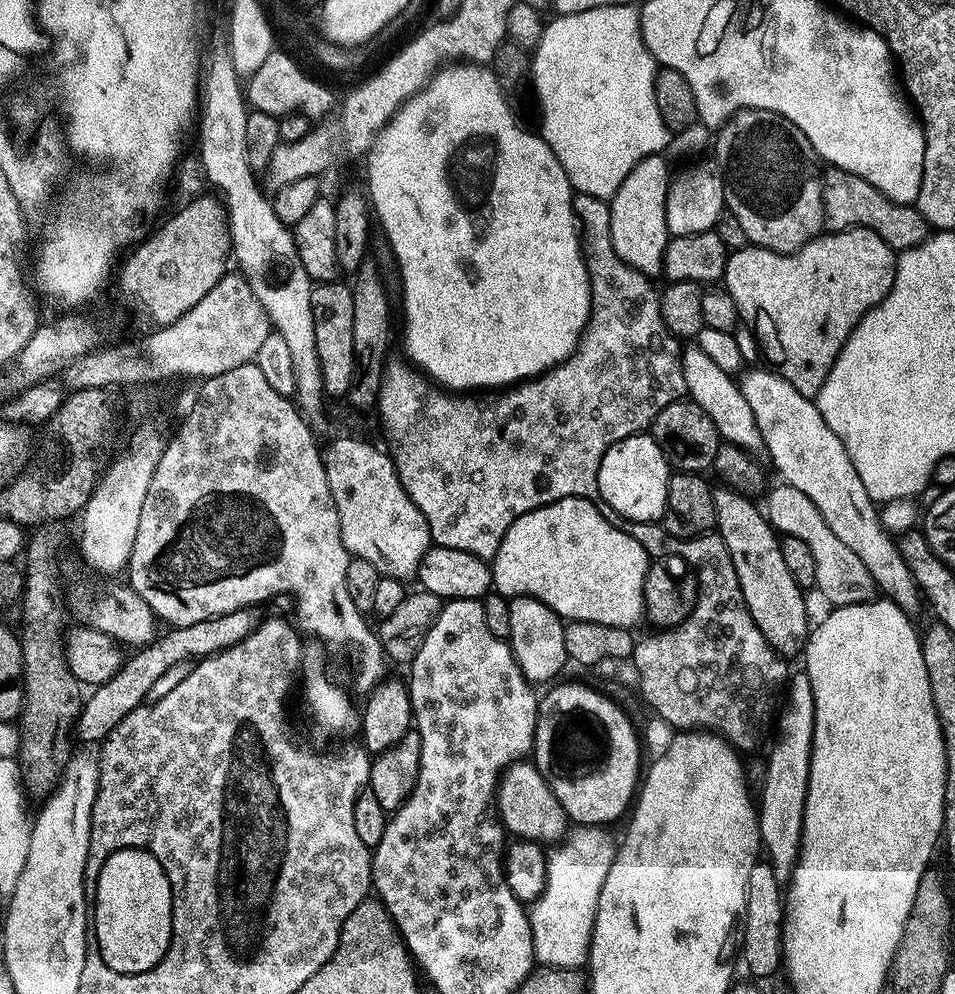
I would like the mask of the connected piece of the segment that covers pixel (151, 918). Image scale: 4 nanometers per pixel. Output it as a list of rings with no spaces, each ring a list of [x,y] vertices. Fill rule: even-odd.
[[[122,850],[108,854],[95,869],[96,889],[90,892],[90,931],[98,936],[98,948],[104,962],[114,970],[144,970],[162,954],[168,931],[168,879],[158,860],[140,850]]]

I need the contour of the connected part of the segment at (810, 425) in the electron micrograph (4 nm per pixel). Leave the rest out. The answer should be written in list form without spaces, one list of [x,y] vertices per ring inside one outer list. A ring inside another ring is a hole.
[[[752,370],[746,373],[743,378],[740,378],[739,388],[754,414],[761,434],[763,449],[766,453],[768,452],[773,466],[781,475],[780,478],[792,488],[802,491],[814,502],[815,508],[822,514],[830,530],[834,530],[834,535],[841,542],[846,542],[846,546],[850,546],[850,550],[854,550],[858,558],[862,558],[866,570],[870,570],[873,585],[879,591],[881,588],[884,591],[881,593],[887,599],[892,600],[902,611],[909,614],[915,613],[918,589],[914,578],[902,558],[897,541],[880,525],[876,502],[867,494],[866,486],[863,485],[862,478],[858,477],[858,472],[854,469],[854,464],[850,461],[850,456],[841,439],[826,424],[820,408],[811,397],[799,394],[790,382],[786,382],[775,371],[766,370]]]

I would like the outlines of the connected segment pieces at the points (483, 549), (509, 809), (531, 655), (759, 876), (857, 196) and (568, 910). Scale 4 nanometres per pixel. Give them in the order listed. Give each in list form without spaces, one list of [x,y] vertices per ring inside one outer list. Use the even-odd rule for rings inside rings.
[[[585,192],[573,195],[572,208],[576,211],[584,265],[588,271],[588,281],[592,284],[592,313],[588,316],[588,325],[584,333],[580,335],[580,341],[568,359],[557,364],[555,368],[549,368],[547,372],[541,372],[539,376],[525,380],[519,384],[505,387],[503,390],[488,390],[483,394],[453,394],[435,383],[429,382],[411,363],[389,363],[384,370],[384,381],[380,383],[380,398],[378,401],[378,413],[380,412],[380,424],[392,443],[390,455],[392,463],[396,466],[396,473],[402,482],[402,486],[408,491],[409,498],[422,510],[422,514],[428,523],[428,529],[432,535],[433,545],[454,550],[466,550],[466,554],[474,554],[478,558],[491,561],[496,555],[498,546],[506,534],[506,530],[522,514],[526,514],[535,508],[546,506],[555,500],[577,496],[595,501],[599,497],[598,478],[596,472],[600,468],[602,458],[606,450],[610,450],[612,444],[622,442],[622,438],[643,433],[651,425],[663,408],[670,406],[670,402],[681,399],[687,393],[686,380],[683,377],[682,362],[680,361],[682,344],[677,337],[662,322],[660,313],[660,292],[655,288],[653,281],[644,273],[634,270],[614,250],[614,242],[610,238],[610,210],[609,201],[602,196],[591,196]]]
[[[517,762],[504,769],[498,781],[494,808],[498,813],[499,823],[507,831],[509,828],[513,837],[521,840],[535,840],[541,845],[552,846],[563,841],[570,828],[564,808],[550,790],[544,775],[532,762]]]
[[[513,596],[507,603],[509,612],[507,641],[512,645],[512,657],[518,662],[522,674],[536,686],[555,681],[557,679],[555,676],[563,670],[564,664],[569,663],[564,637],[565,621],[560,619],[557,612],[550,610],[550,606],[538,602],[533,596]]]
[[[757,862],[750,870],[750,882],[746,886],[746,906],[742,917],[742,960],[752,976],[772,976],[781,971],[784,959],[784,922],[786,896],[782,882],[774,874],[772,865]]]
[[[829,167],[823,173],[824,226],[829,232],[844,232],[847,228],[869,228],[886,241],[893,250],[918,246],[930,235],[930,225],[915,206],[899,204],[884,196],[882,190],[870,186],[866,178],[841,168]]]
[[[604,826],[573,827],[566,839],[547,853],[546,886],[530,908],[534,954],[543,967],[579,969],[587,961],[598,896],[618,847],[608,831]]]

